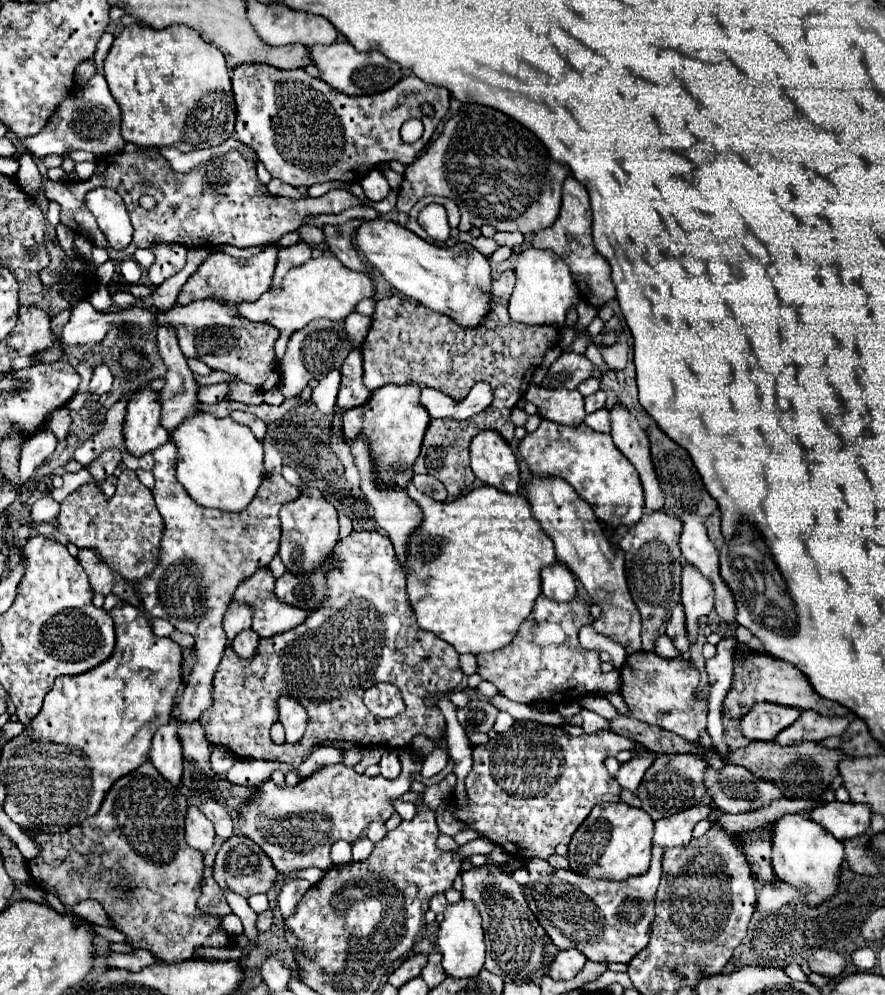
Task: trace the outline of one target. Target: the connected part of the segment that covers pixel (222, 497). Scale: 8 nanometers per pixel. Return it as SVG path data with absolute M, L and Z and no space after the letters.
M200 412L176 428L172 440L176 440L178 446L176 476L200 506L228 512L248 508L262 482L262 474L266 474L262 442L256 440L248 426L232 418L214 418L212 414Z

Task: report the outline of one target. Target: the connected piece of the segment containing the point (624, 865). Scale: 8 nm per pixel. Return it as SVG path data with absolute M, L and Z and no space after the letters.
M602 802L592 808L588 818L580 824L580 828L574 832L570 844L568 844L568 860L570 870L588 874L596 880L628 880L630 876L638 876L650 866L650 852L652 852L652 834L654 834L654 822L642 808L628 806L626 802Z

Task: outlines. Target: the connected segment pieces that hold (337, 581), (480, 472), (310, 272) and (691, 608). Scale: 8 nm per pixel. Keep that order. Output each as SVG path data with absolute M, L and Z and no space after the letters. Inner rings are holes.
M364 530L352 532L348 538L340 540L334 548L338 568L328 572L328 600L320 608L312 610L296 628L268 640L262 638L252 664L226 648L214 682L216 702L198 720L210 744L224 746L238 758L278 760L296 768L322 742L402 748L416 734L436 736L436 732L444 732L442 712L438 708L426 712L422 698L428 694L430 682L432 694L458 688L464 678L458 664L460 654L432 632L418 628L408 602L406 580L400 576L400 568L396 568L392 542L378 532ZM380 680L400 688L406 712L390 720L380 720L366 712L362 702L366 682ZM280 692L300 696L308 704L310 722L298 742L298 748L302 744L302 754L292 746L272 744L270 726L278 720L276 696Z
M482 430L470 442L470 466L482 482L516 494L520 484L518 460L508 442L496 430Z
M320 256L320 258L308 260L298 268L292 268L288 276L284 276L280 288L268 290L256 302L238 302L236 310L240 312L240 316L252 322L268 322L280 330L280 336L275 343L276 358L280 363L292 332L302 330L308 322L314 322L320 318L342 322L348 314L354 312L360 300L372 298L372 296L374 296L374 286L364 272L346 268L334 256Z
M686 562L682 570L682 604L686 612L688 634L690 634L688 638L694 644L698 634L698 618L702 614L710 614L714 608L714 586L690 562Z

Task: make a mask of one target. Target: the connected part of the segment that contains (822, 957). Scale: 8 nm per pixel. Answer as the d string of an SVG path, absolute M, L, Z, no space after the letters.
M822 948L822 950L816 950L810 958L808 958L808 966L812 972L818 972L818 974L824 974L824 976L830 976L830 978L836 978L842 970L844 970L844 958L840 952L836 950L828 950L828 948Z

